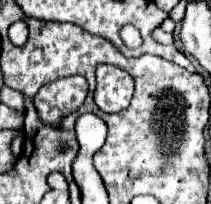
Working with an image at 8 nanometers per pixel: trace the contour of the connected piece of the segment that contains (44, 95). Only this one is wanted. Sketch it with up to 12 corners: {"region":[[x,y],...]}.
{"region":[[79,75],[45,84],[35,96],[43,122],[55,126],[88,94]]}

